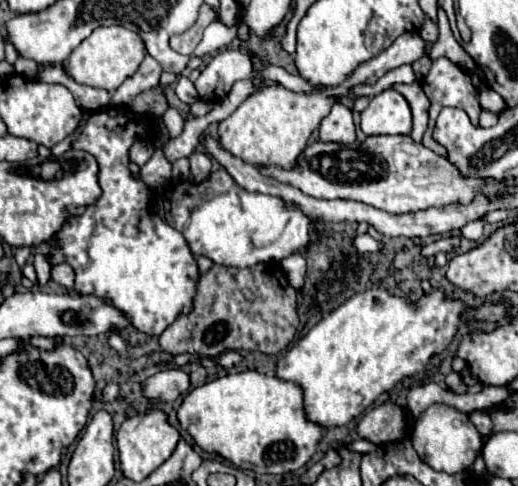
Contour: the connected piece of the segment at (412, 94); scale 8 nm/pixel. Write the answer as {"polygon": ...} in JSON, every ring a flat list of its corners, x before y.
{"polygon":[[418,82,414,84,402,84,396,86,396,90,406,96,410,108,412,108,412,116,414,116,414,128,412,128,412,140,420,142,426,128,428,128,428,108,430,108,430,100,428,96,422,92,422,86]]}

